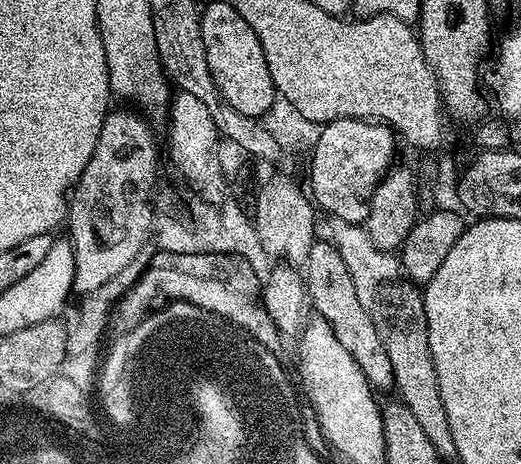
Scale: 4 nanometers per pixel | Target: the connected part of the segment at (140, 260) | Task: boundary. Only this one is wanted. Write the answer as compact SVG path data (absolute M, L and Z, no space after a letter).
M141 252L138 256L134 256L134 260L130 260L130 264L126 264L126 268L122 268L122 272L118 272L118 276L106 280L102 288L96 288L94 292L79 299L80 319L77 320L76 327L68 330L68 343L60 365L60 374L66 380L73 381L80 391L88 392L91 386L93 389L97 385L98 367L102 362L100 341L103 340L104 333L109 333L112 308L120 301L121 296L139 281L140 275L148 269L149 261L149 255Z

